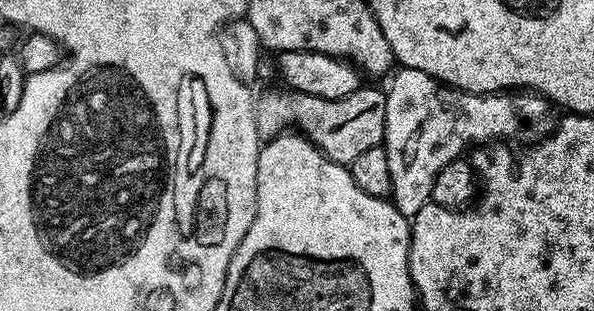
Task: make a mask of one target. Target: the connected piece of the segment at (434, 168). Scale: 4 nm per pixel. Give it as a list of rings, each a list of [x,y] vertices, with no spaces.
[[[398,67],[392,76],[393,81],[385,92],[387,122],[383,147],[387,154],[387,170],[391,170],[393,205],[399,214],[410,218],[430,203],[435,174],[439,174],[447,162],[462,159],[470,145],[515,142],[511,140],[535,142],[550,135],[555,128],[555,116],[553,118],[547,108],[548,101],[540,94],[462,92],[414,68]]]

